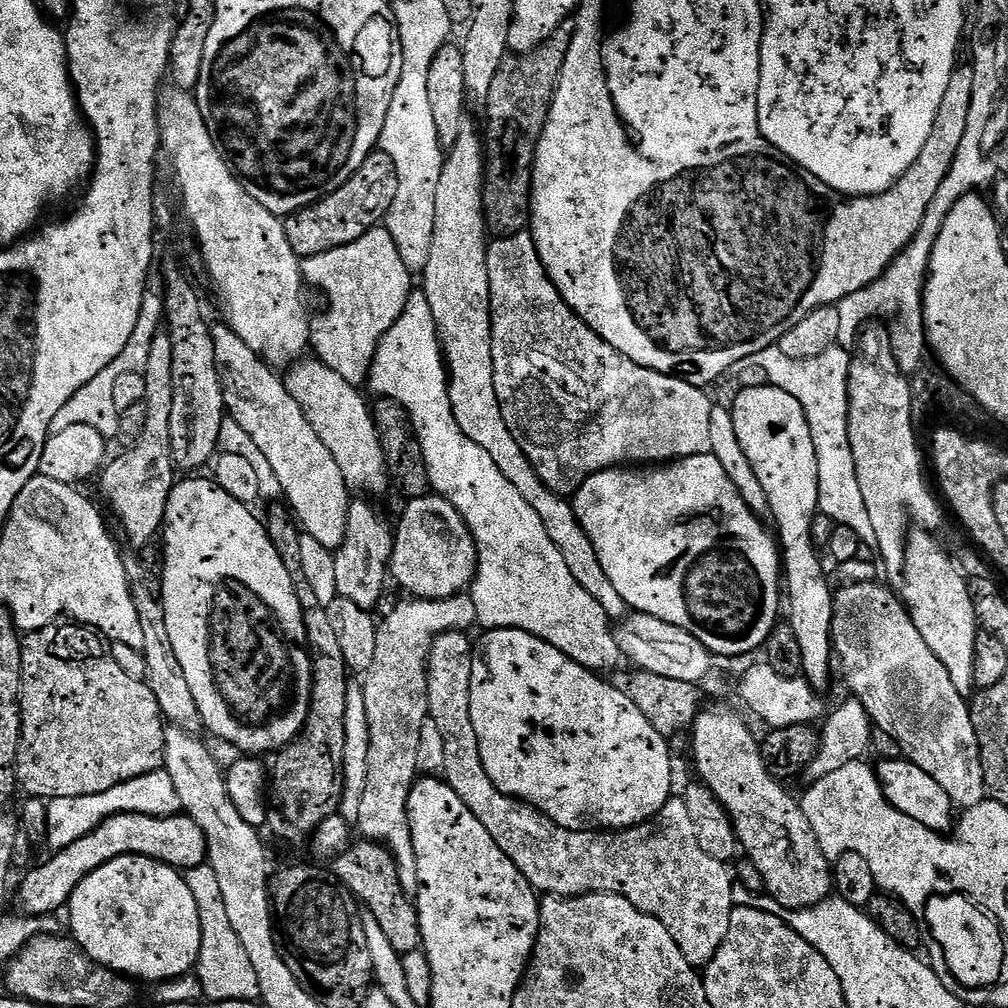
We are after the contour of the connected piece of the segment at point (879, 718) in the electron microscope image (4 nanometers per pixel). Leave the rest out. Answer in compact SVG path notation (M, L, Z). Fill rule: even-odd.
M867 580L861 584L851 582L835 593L832 609L832 646L835 659L844 667L844 680L848 683L851 695L866 710L875 727L886 730L894 742L898 742L903 759L914 762L914 766L922 766L946 794L950 794L953 805L957 809L967 810L979 808L986 799L982 762L978 750L978 738L974 734L974 722L969 701L950 682L950 674L946 674L946 666L934 658L934 650L926 646L922 634L918 634L918 626L910 618L903 599L896 596L880 582Z

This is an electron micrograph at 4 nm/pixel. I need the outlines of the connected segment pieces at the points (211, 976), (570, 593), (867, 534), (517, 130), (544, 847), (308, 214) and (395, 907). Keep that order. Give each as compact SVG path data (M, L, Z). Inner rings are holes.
M205 862L187 869L183 878L186 886L190 886L190 894L194 894L194 902L198 902L202 950L194 973L153 985L149 989L151 1000L160 1006L172 1006L196 1002L204 994L206 999L213 1002L259 1001L258 976L254 974L254 966L250 966L250 954L246 954L242 942L238 942L238 933L230 926L226 902L222 902L222 890L218 886L218 874L214 874L212 865Z
M413 290L408 295L406 306L402 306L402 314L398 314L398 322L394 322L394 326L390 326L390 330L386 330L386 334L380 339L380 345L374 354L372 369L368 372L366 388L369 393L371 393L370 391L373 392L373 397L393 400L407 410L408 416L412 420L412 431L418 438L418 442L422 446L422 454L426 458L426 470L432 483L431 491L444 500L449 500L456 507L458 514L462 514L462 518L474 538L476 543L476 579L470 585L470 595L476 611L476 624L479 627L482 626L481 629L484 630L513 628L514 630L522 630L526 634L534 634L534 638L542 638L542 642L554 646L554 650L562 650L562 654L566 654L566 658L579 664L585 663L586 658L584 656L608 656L611 652L615 653L617 651L616 637L606 610L602 610L602 606L598 606L598 602L594 598L590 598L590 594L586 594L586 590L582 590L582 586L578 586L578 581L574 578L574 574L570 574L565 560L562 559L562 554L558 554L558 546L554 546L554 542L550 542L550 534L546 534L546 526L542 526L542 518L538 518L538 514L534 514L530 502L526 502L526 498L522 498L522 494L518 494L518 490L514 490L510 478L506 478L506 474L502 474L502 470L498 470L494 458L490 458L490 454L486 454L486 450L482 450L482 446L470 442L470 438L466 438L466 434L462 434L458 422L454 422L454 410L450 406L450 394L448 393L448 367L444 363L444 352L440 349L438 330L434 326L434 314L430 311L430 302L426 302L424 291Z
M773 346L754 354L751 361L767 371L771 387L786 390L786 394L798 398L806 414L810 438L814 438L814 454L818 454L818 502L821 515L834 518L839 527L854 530L860 542L876 550L878 538L875 537L874 526L858 486L854 454L850 450L848 375L853 357L849 349L837 346L826 350L826 354L818 354L818 358L799 360L786 358L779 346Z
M569 18L563 20L558 26L558 30L554 30L554 34L550 34L548 40L543 40L539 46L532 52L522 52L519 54L509 54L505 56L502 66L498 66L498 74L494 74L494 82L490 82L490 90L486 107L488 107L488 121L482 127L482 151L484 154L484 222L493 237L513 236L519 232L525 231L529 227L530 217L532 214L532 171L534 170L534 162L536 161L536 147L542 138L542 130L548 121L548 111L552 109L552 96L556 93L556 82L558 79L558 65L566 62L566 54L570 54L570 42L576 33L576 21Z
M463 631L443 632L441 636L432 641L432 649L428 655L428 714L438 726L438 734L442 734L442 743L446 750L443 779L447 780L448 785L454 790L454 794L458 794L458 798L462 798L462 802L466 802L466 806L470 806L470 814L474 814L474 818L478 818L478 822L482 822L482 826L486 826L486 830L490 830L490 838L494 838L494 842L498 842L502 854L506 854L506 858L510 858L510 862L514 862L514 866L518 866L518 870L522 870L526 882L530 882L530 886L535 888L537 893L544 896L585 896L591 892L618 894L622 898L634 902L634 906L638 906L638 910L642 910L642 914L650 914L654 918L658 918L658 922L662 922L662 926L666 926L666 930L670 930L670 938L674 938L674 942L678 942L678 950L682 950L682 954L686 954L686 962L690 962L697 970L703 969L714 958L714 954L718 954L718 946L722 946L722 938L726 938L726 930L730 930L730 914L734 907L734 901L732 901L734 876L728 864L718 862L718 858L710 858L710 854L706 854L706 850L702 850L702 846L698 846L698 834L694 830L694 822L690 822L690 810L686 810L684 799L669 798L666 806L662 806L662 810L657 816L653 816L645 824L635 824L633 828L575 832L552 823L529 804L523 804L512 796L502 794L498 790L498 786L494 786L494 782L490 782L490 774L486 774L486 770L482 766L478 754L478 734L474 734L474 722L470 722L470 674L472 673L474 644L471 639L468 641L464 636L467 635Z
M377 150L362 162L360 169L345 184L338 186L338 190L283 217L286 242L301 258L326 254L326 250L358 242L362 234L377 227L387 217L390 206L394 206L394 198L398 198L398 170L394 170L390 154Z
M375 842L353 843L346 854L336 857L334 867L336 867L336 872L334 871L335 879L357 901L360 899L365 904L363 907L378 920L379 925L382 926L383 933L386 934L387 941L390 942L391 946L394 946L396 952L401 954L415 952L421 947L420 919L416 913L413 897L406 895L402 890L402 882L398 882L398 866L394 862L392 853L383 844L377 844Z

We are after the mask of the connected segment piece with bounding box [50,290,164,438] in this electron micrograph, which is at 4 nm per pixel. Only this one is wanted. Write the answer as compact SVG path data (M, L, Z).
M152 290L145 291L142 298L142 310L138 314L138 326L134 326L134 334L130 334L130 342L126 342L126 350L122 350L122 354L118 354L118 358L114 358L114 362L110 362L110 366L106 366L106 370L102 370L102 374L98 374L85 388L78 390L78 394L74 394L74 398L70 398L70 402L66 402L66 406L62 406L62 410L58 410L54 422L50 422L50 433L67 430L69 426L92 426L105 438L113 435L114 420L111 415L107 416L107 412L111 413L114 408L112 403L114 384L122 374L141 373L141 370L144 369L150 356L152 339L161 329L163 318L163 299L157 293L155 296Z

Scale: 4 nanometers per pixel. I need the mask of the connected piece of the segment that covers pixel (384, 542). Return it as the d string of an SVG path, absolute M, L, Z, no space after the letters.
M353 499L348 506L346 538L334 552L334 571L338 581L338 596L346 602L372 610L384 596L384 583L390 580L390 561L394 528L387 524L364 500Z

